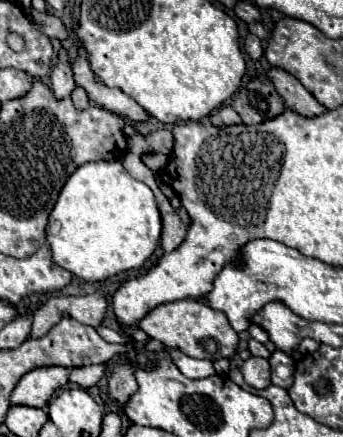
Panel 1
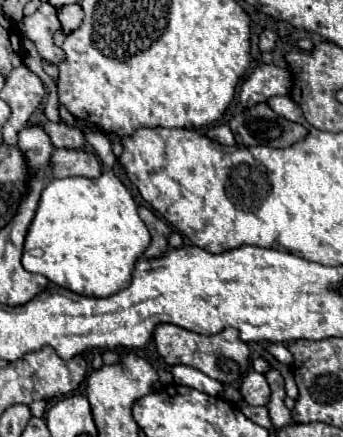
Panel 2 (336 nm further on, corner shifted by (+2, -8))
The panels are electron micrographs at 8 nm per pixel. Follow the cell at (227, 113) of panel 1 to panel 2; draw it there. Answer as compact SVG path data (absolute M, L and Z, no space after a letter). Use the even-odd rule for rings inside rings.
M214 126L208 130L208 138L220 142L222 146L234 146L234 136L228 126Z

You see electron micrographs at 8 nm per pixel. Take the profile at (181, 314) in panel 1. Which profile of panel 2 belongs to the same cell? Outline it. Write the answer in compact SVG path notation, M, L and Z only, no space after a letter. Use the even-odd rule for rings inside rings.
M160 324L154 330L154 342L158 348L158 354L166 360L166 364L174 366L174 364L186 364L192 368L198 368L200 372L204 372L206 376L222 382L222 384L232 384L236 380L240 380L242 376L246 376L248 372L248 356L250 350L246 346L246 342L240 340L238 332L234 332L234 328L226 328L214 336L202 336L184 328L178 328L174 324Z

